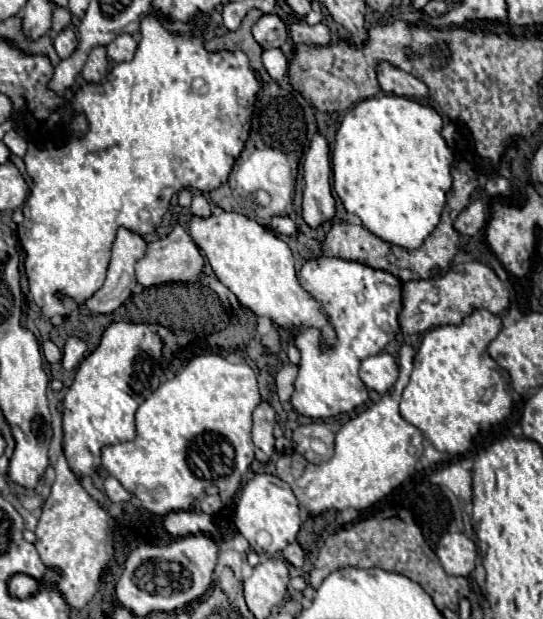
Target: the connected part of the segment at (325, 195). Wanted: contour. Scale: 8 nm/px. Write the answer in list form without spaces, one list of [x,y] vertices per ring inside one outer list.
[[[321,133],[310,142],[305,163],[303,163],[303,219],[315,229],[335,217],[335,197],[331,193],[331,157],[329,145]]]

